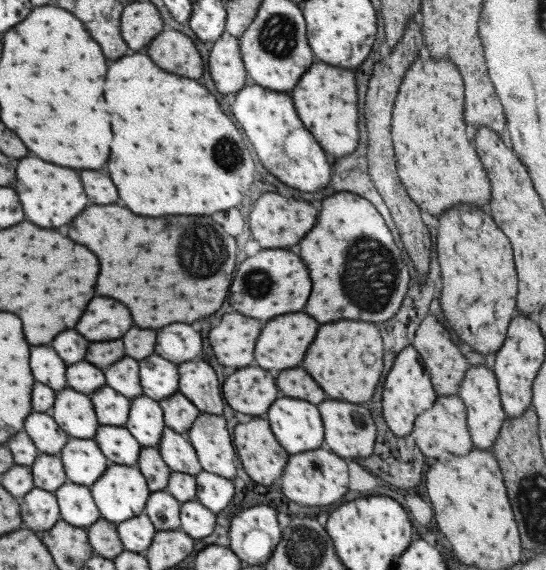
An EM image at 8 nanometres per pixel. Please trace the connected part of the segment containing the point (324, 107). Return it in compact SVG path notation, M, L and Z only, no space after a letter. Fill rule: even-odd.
M313 63L303 77L299 77L295 89L291 91L293 107L297 111L303 127L315 137L321 149L333 157L343 157L353 153L359 141L357 135L357 107L355 107L355 83L349 69L331 67L325 63Z

